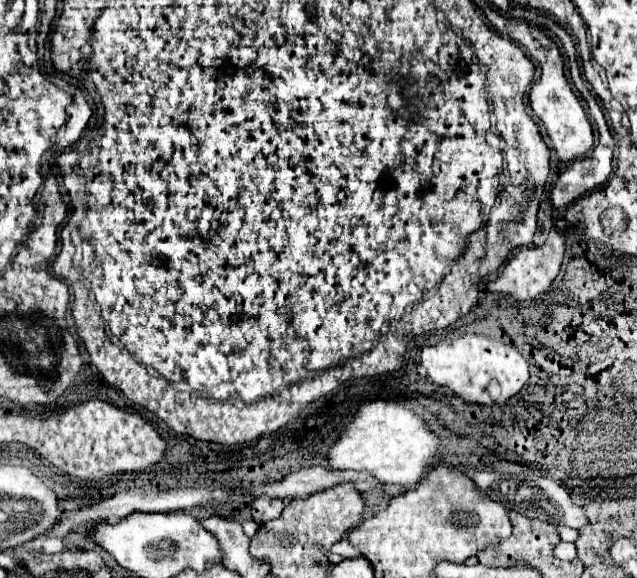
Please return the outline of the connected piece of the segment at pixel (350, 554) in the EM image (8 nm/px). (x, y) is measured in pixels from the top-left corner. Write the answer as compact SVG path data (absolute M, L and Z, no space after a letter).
M339 540L331 546L331 552L333 554L341 554L343 558L355 558L355 556L361 556L361 552L349 542L349 540Z

